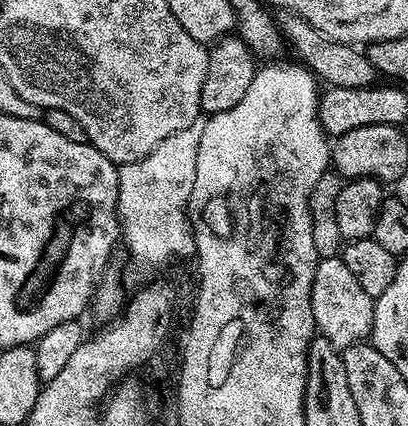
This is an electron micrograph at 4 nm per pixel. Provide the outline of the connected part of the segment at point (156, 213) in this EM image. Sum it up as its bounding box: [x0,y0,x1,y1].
[116,119,204,267]

